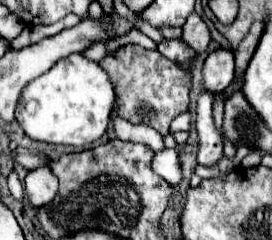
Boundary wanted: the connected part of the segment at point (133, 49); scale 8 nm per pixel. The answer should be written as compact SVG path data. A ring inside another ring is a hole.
M123 45L115 53L105 55L99 65L109 73L115 87L115 109L119 117L131 123L145 123L161 135L167 135L171 121L189 107L191 73L163 57L159 51L147 51L139 45Z

